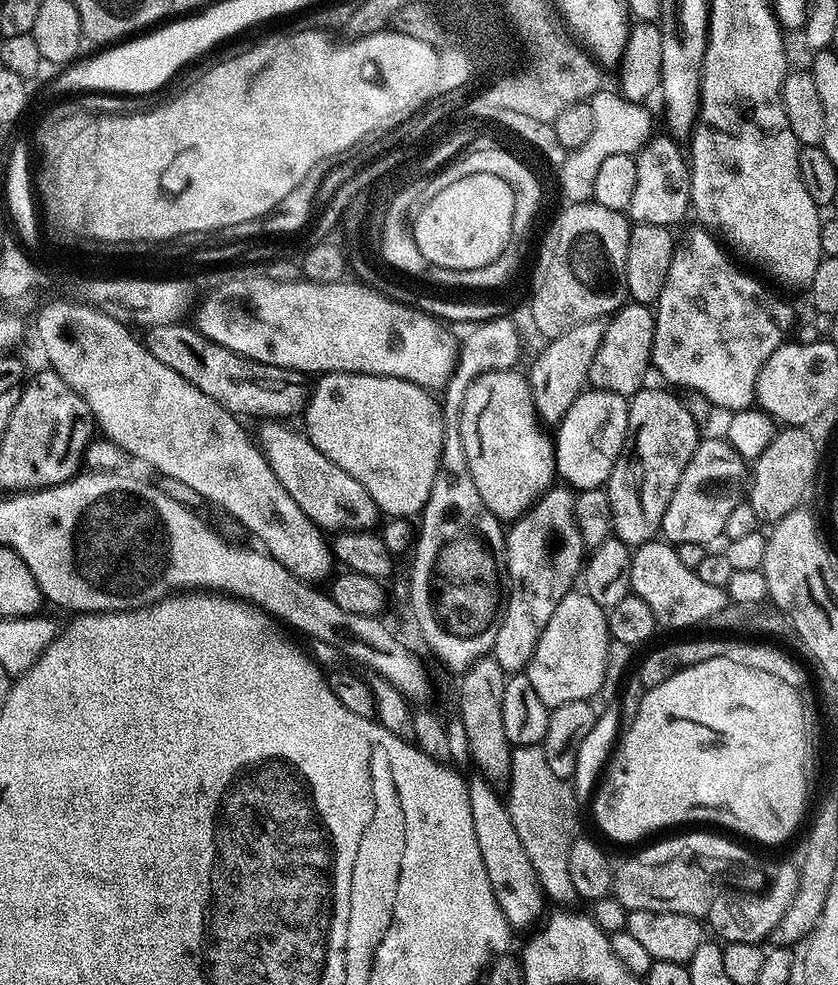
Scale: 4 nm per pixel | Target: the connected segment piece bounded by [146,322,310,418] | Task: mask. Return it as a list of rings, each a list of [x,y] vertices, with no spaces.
[[[188,322],[170,325],[154,325],[147,329],[146,343],[150,354],[158,358],[170,370],[182,374],[186,382],[198,386],[202,394],[214,398],[227,412],[237,417],[264,416],[260,418],[288,418],[301,411],[308,403],[310,395],[307,387],[299,384],[299,379],[286,368],[259,364],[226,346],[218,346],[210,338],[203,336],[199,328]]]

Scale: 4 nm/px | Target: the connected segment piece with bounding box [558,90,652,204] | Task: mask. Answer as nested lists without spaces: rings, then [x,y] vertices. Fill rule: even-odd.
[[[601,90],[590,101],[594,110],[594,130],[589,141],[571,149],[558,166],[560,192],[568,204],[587,204],[592,200],[594,178],[602,162],[613,154],[635,154],[651,139],[652,116],[640,102],[628,101],[619,91]]]

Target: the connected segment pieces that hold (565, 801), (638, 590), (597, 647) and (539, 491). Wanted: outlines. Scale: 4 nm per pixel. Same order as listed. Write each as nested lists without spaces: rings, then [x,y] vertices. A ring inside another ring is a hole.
[[[523,744],[517,745],[512,752],[511,758],[511,770],[508,775],[508,782],[510,782],[510,794],[508,793],[506,803],[510,810],[511,821],[514,822],[514,828],[518,830],[518,836],[522,840],[522,844],[526,849],[526,854],[530,857],[530,862],[534,865],[534,870],[538,874],[541,888],[544,889],[545,895],[552,901],[556,900],[555,903],[564,904],[568,902],[568,898],[572,898],[575,895],[573,890],[573,880],[570,878],[569,872],[569,860],[570,851],[573,849],[573,842],[578,839],[580,832],[578,832],[578,809],[580,804],[577,802],[573,790],[573,785],[562,778],[558,777],[558,774],[554,773],[554,770],[550,767],[550,762],[546,759],[545,750],[543,745],[540,744]]]
[[[657,538],[641,544],[632,553],[632,592],[654,610],[654,618],[661,629],[692,628],[695,624],[703,625],[710,617],[717,614],[729,603],[728,593],[718,586],[710,586],[698,578],[696,569],[685,566],[678,558],[675,547]]]
[[[573,590],[566,594],[566,598],[562,598],[562,602],[558,602],[558,610],[554,610],[550,622],[546,622],[546,630],[542,630],[542,638],[538,638],[538,646],[526,669],[526,674],[538,690],[538,696],[548,704],[549,709],[562,706],[566,702],[591,701],[599,693],[606,674],[609,641],[605,609],[600,608],[594,598],[587,596],[583,590]]]
[[[498,370],[497,372],[487,372],[482,374],[472,383],[470,390],[467,391],[466,402],[463,403],[462,414],[460,415],[460,433],[462,434],[462,444],[466,446],[466,456],[470,462],[471,473],[475,476],[475,482],[479,486],[479,493],[483,496],[483,501],[486,502],[489,510],[501,522],[515,522],[548,491],[553,487],[556,471],[556,453],[554,444],[551,439],[548,440],[540,433],[542,429],[541,421],[536,415],[536,407],[534,406],[534,398],[532,397],[532,387],[528,384],[528,377],[520,370]]]

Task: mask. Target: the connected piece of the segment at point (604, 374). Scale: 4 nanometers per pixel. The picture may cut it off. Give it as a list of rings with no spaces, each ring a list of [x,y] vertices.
[[[628,302],[617,312],[613,312],[604,326],[602,346],[598,346],[594,362],[590,362],[588,384],[593,388],[602,388],[625,398],[631,398],[635,392],[645,387],[647,380],[644,379],[652,368],[655,325],[653,309],[647,304]]]

